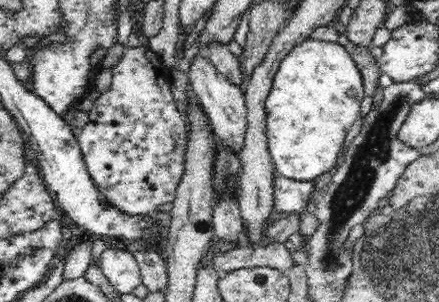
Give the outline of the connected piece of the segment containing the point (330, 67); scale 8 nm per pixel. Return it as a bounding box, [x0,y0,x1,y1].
[265,40,368,181]

